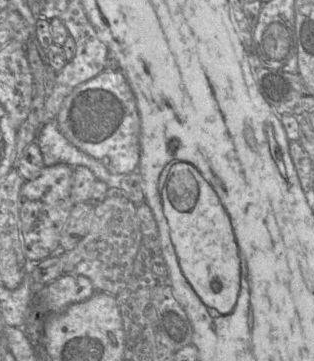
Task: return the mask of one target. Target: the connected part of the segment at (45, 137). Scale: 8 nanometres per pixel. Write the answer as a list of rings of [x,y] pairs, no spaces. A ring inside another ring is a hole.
[[[56,119],[41,126],[36,142],[41,150],[45,166],[66,163],[73,168],[88,167],[98,180],[115,182],[105,166],[95,158],[78,149],[60,132]]]

